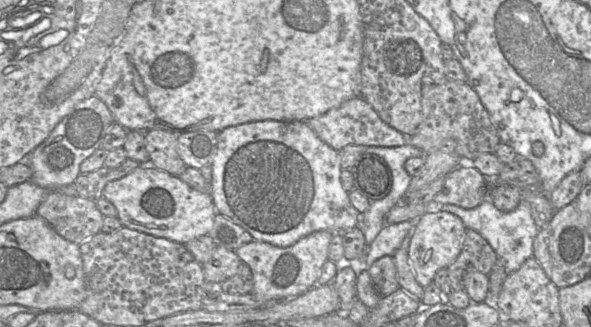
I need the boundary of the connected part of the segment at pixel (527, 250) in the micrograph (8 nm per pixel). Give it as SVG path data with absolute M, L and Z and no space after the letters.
M486 199L475 208L465 209L457 205L431 201L425 206L425 213L447 211L460 217L467 229L480 233L502 260L507 274L518 270L521 265L533 256L533 241L540 228L536 225L530 204L522 199L519 205L510 212L503 212Z

